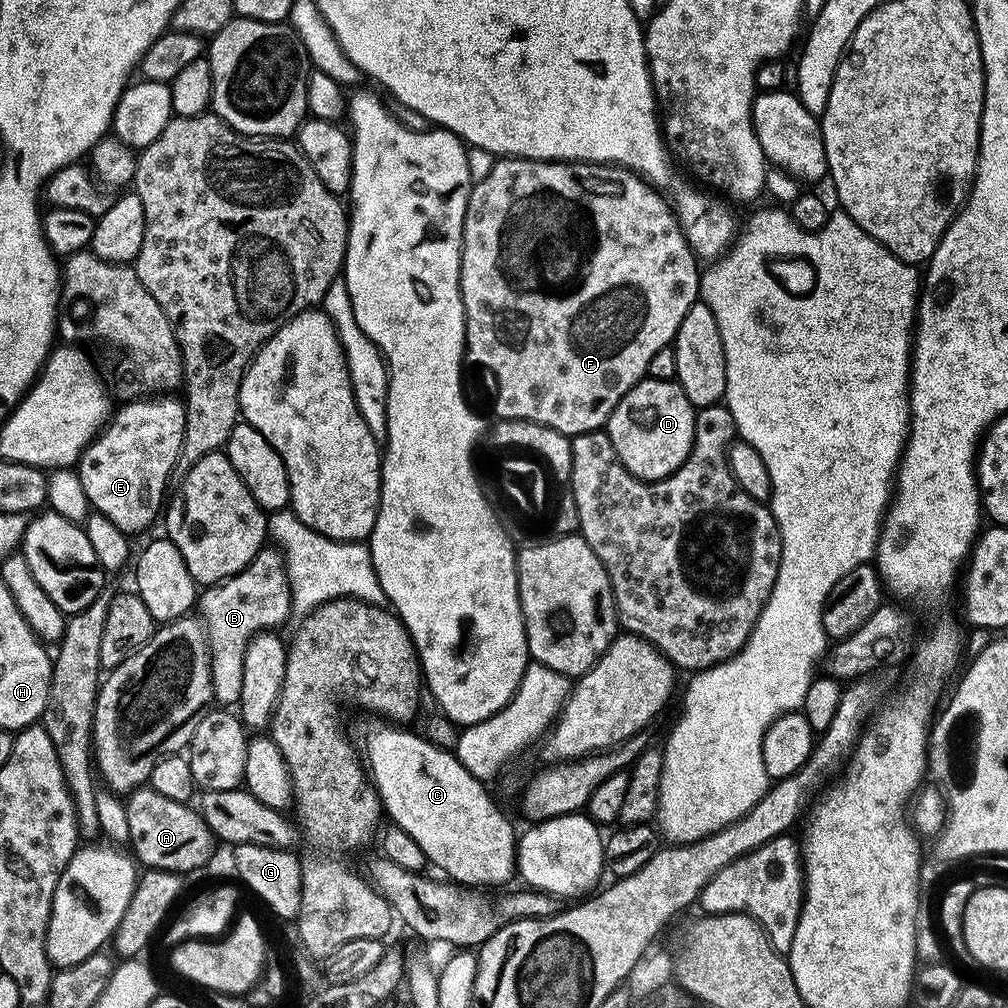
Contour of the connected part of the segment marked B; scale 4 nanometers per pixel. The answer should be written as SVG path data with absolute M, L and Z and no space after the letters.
M276 546L261 548L241 572L220 584L205 587L198 596L198 612L208 629L208 644L212 648L212 691L215 699L221 700L224 706L239 705L243 658L248 644L260 632L280 630L291 617L291 590L280 549Z

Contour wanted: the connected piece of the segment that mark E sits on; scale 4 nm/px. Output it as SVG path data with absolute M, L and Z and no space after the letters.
M156 394L151 398L136 398L140 400L132 400L121 408L119 405L113 411L108 423L101 428L99 436L80 455L78 473L89 505L95 511L106 514L106 518L110 518L110 522L114 522L114 526L118 526L118 530L123 532L129 534L144 532L155 520L157 523L161 515L162 505L169 491L168 475L176 468L176 459L180 456L182 438L186 430L184 401L177 397L175 400L172 396L175 395Z

